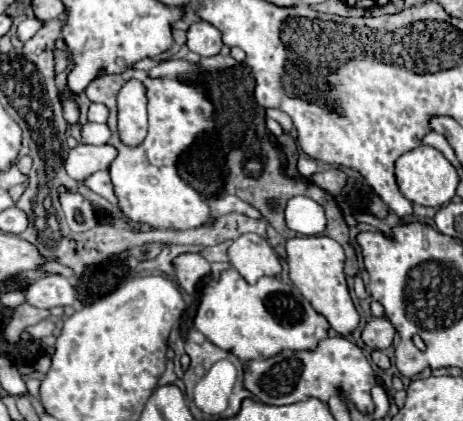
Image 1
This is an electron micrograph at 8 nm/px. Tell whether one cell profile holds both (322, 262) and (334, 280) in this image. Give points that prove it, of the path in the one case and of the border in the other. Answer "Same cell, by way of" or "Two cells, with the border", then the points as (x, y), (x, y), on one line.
Same cell, by way of (316, 273)

